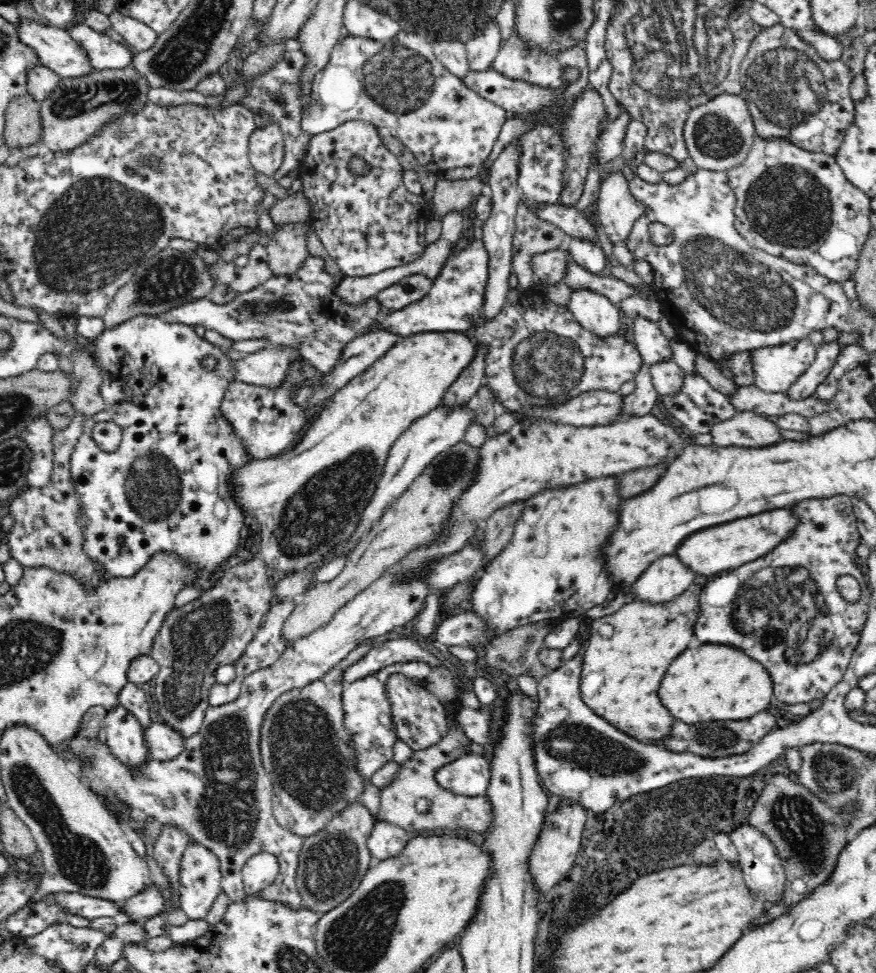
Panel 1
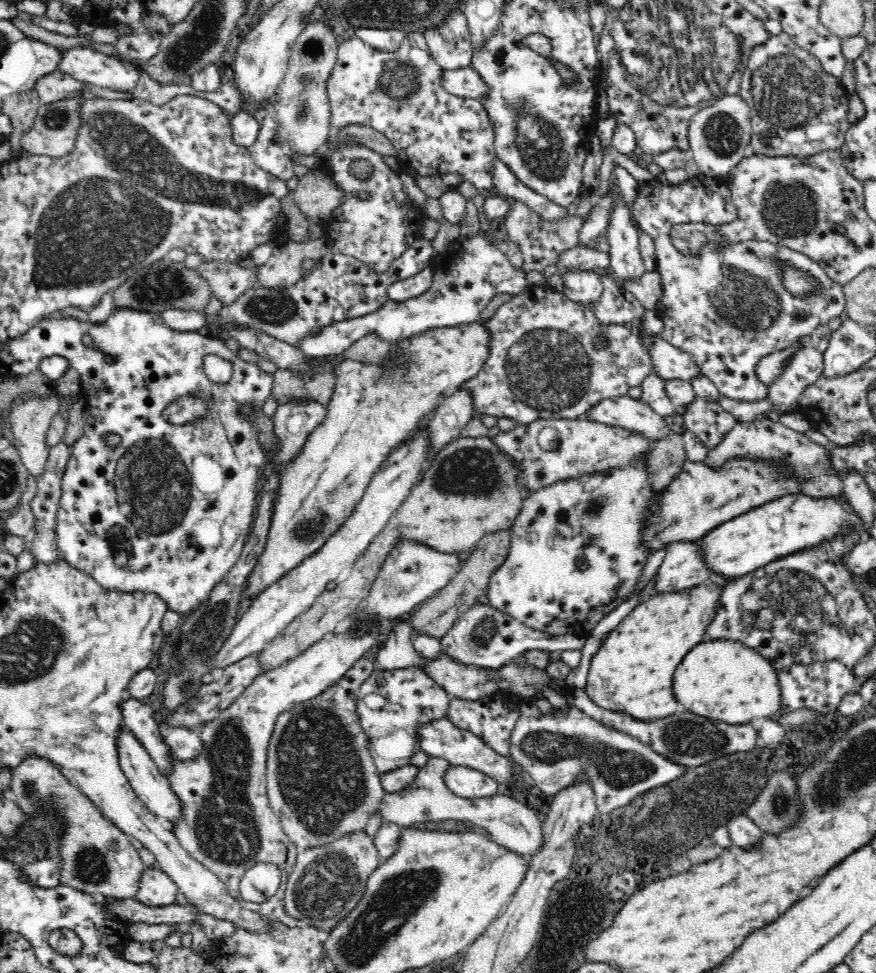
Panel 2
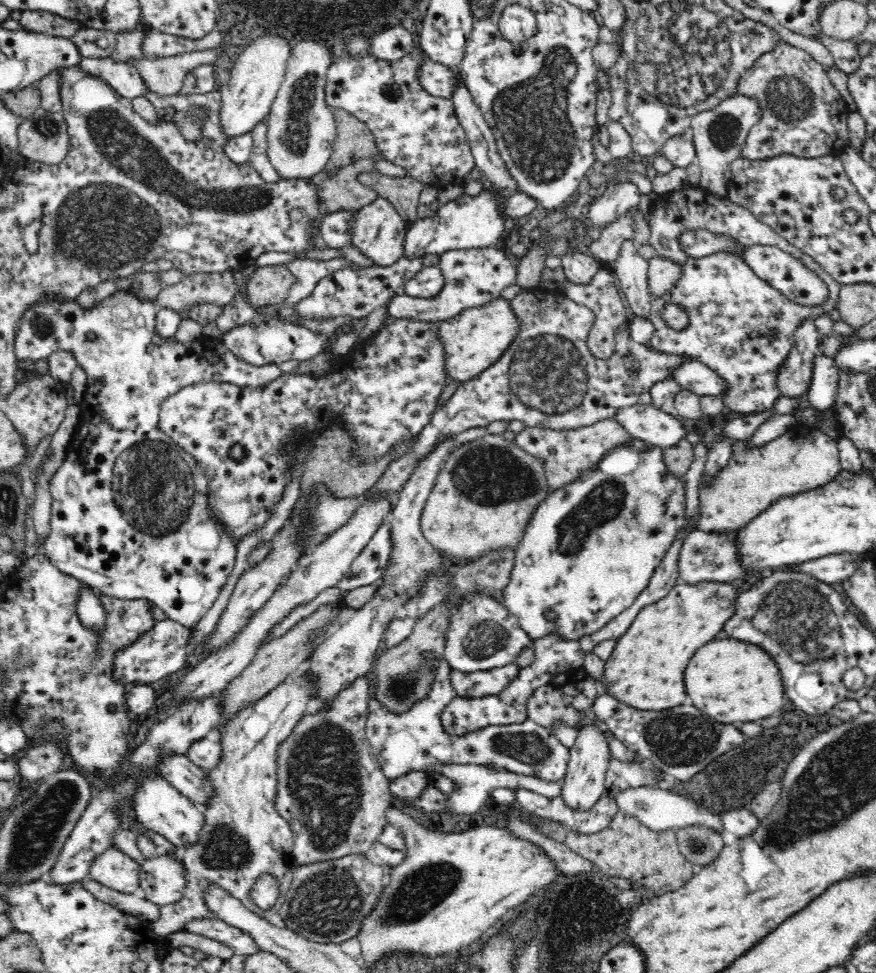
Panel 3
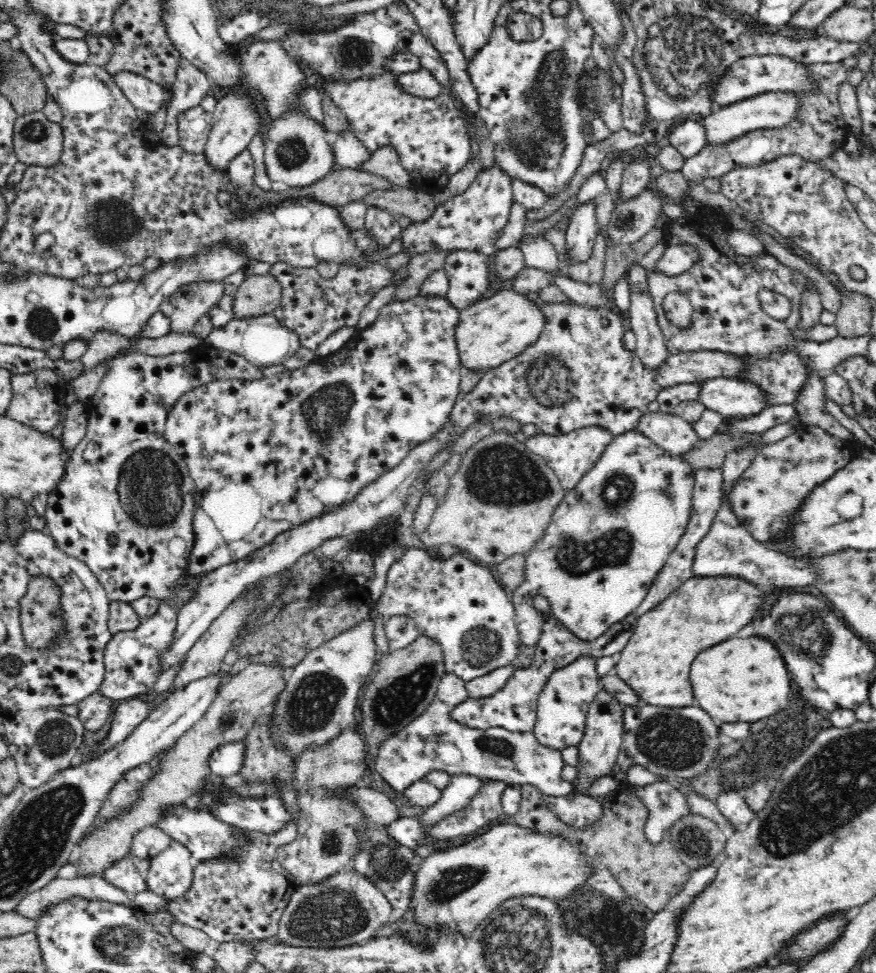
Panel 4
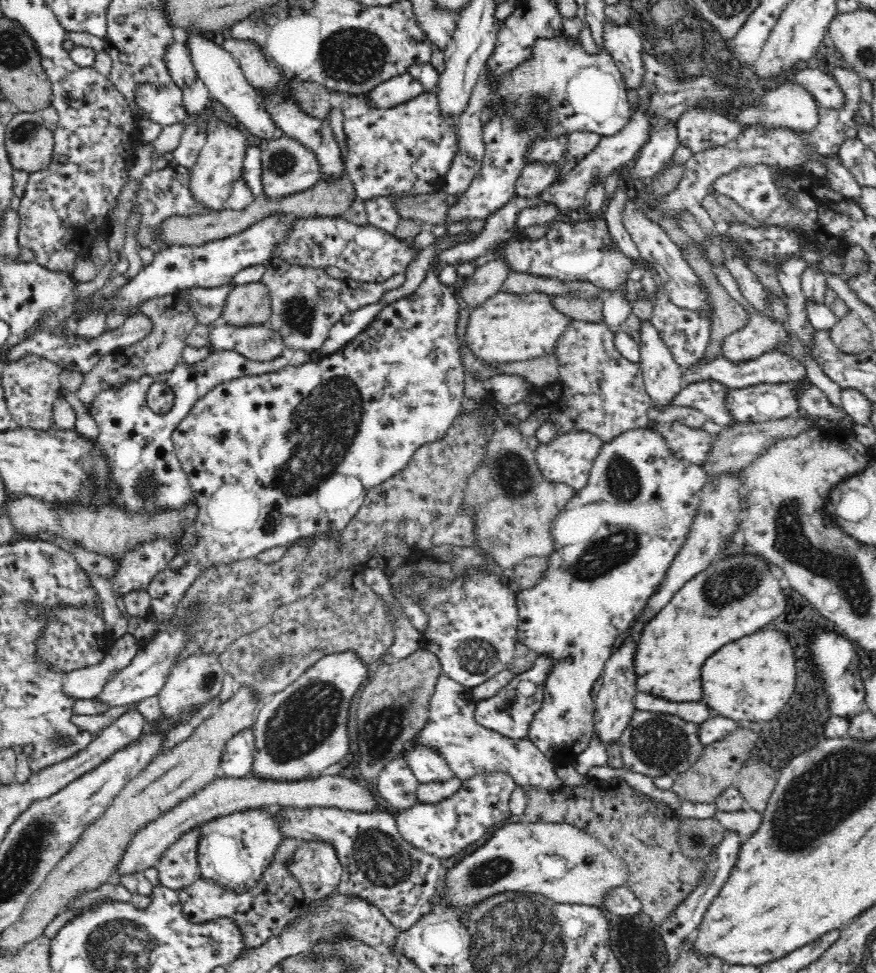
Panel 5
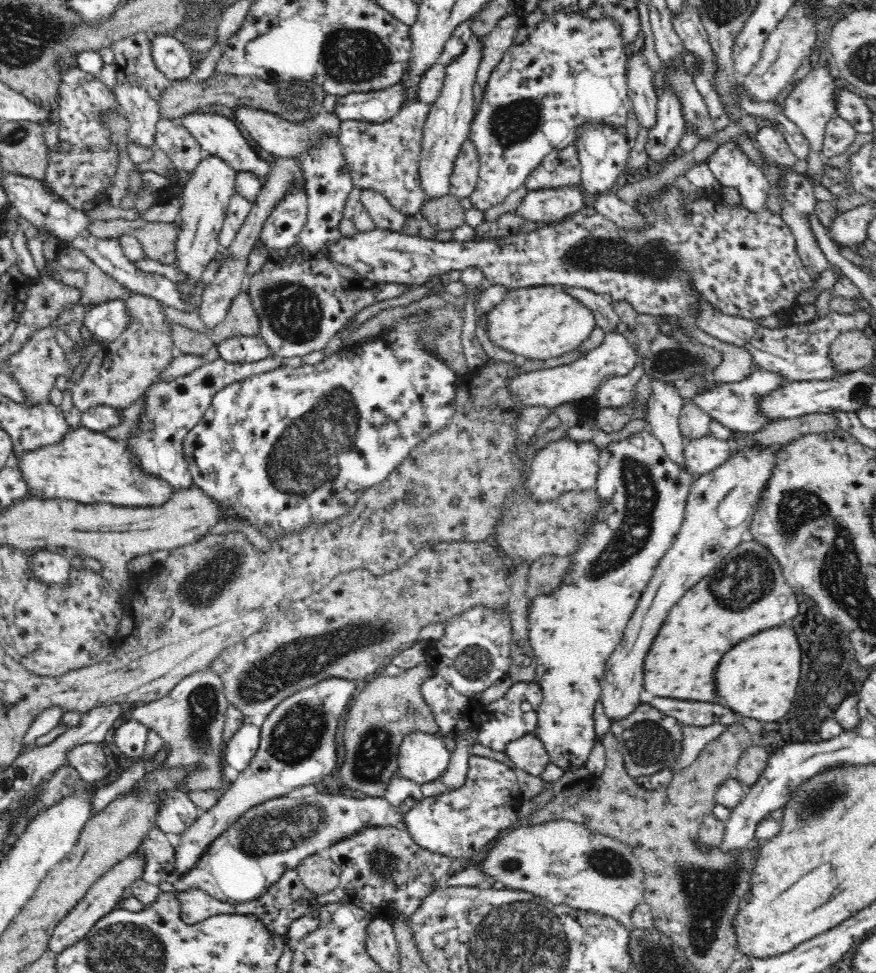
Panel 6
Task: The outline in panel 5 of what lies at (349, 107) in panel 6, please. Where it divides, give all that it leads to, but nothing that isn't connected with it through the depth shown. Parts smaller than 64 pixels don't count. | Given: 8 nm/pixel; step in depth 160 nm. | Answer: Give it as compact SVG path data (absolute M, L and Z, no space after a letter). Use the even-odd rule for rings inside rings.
M410 73L386 79L386 82L375 86L370 92L358 95L364 99L364 103L373 110L392 110L392 107L408 102L424 93L422 83Z

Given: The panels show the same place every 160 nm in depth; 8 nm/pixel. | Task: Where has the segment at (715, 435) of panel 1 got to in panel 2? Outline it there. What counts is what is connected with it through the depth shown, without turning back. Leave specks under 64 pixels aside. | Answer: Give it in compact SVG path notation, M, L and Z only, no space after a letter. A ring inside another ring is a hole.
M774 416L759 417L750 422L738 421L736 426L724 435L719 445L708 452L702 464L712 469L721 469L732 459L779 466L780 475L784 473L790 479L798 481L800 492L816 498L836 496L843 492L843 477L832 467L832 452L829 447L812 441L806 433L784 426Z

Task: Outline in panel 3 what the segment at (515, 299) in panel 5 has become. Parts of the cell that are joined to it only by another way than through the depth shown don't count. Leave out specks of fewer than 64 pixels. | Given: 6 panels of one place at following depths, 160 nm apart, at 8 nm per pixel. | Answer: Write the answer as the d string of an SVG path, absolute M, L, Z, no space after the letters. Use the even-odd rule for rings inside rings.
M503 297L482 306L472 306L461 314L438 323L440 338L446 351L448 380L467 382L502 358L520 334L520 319L514 315L509 299Z

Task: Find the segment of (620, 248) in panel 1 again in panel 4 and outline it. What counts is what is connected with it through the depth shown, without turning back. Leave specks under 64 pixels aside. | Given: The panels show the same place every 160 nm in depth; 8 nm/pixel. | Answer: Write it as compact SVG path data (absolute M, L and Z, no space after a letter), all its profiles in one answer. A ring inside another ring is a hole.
M639 264L629 270L631 292L630 314L625 318L628 328L635 335L635 354L646 369L656 370L670 358L666 338L659 328L657 313L648 291L648 272Z

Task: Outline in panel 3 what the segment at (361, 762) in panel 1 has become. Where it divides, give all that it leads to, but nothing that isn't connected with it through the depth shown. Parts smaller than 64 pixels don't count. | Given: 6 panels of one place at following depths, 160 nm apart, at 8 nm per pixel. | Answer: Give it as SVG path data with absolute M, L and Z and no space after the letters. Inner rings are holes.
M445 660L440 661L435 670L434 682L428 691L427 697L420 700L416 706L404 714L390 713L390 710L380 705L374 697L369 700L365 733L374 757L376 757L376 761L378 761L378 765L380 765L380 769L382 769L386 778L393 781L412 771L427 773L428 770L433 770L436 765L441 764L474 764L488 768L498 768L498 770L513 772L514 774L533 776L546 782L556 782L565 778L569 749L558 741L552 731L529 718L521 723L498 725L487 731L465 734L464 736L456 736L446 732L441 723L442 710L457 696L450 675L450 665Z

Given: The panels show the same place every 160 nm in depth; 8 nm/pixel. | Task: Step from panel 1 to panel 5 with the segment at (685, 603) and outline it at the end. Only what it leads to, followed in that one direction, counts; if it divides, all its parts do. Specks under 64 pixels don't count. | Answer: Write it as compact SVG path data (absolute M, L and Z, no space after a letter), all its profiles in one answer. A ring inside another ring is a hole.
M749 551L718 558L697 577L686 582L678 590L678 594L674 594L670 603L660 613L655 614L648 624L645 624L642 638L638 642L638 652L634 658L634 666L638 674L638 690L650 692L654 696L660 696L672 702L702 700L700 668L704 666L704 662L724 644L734 642L742 636L754 634L762 626L766 626L768 622L784 614L787 605L784 586L783 579L768 567L768 561L762 555Z

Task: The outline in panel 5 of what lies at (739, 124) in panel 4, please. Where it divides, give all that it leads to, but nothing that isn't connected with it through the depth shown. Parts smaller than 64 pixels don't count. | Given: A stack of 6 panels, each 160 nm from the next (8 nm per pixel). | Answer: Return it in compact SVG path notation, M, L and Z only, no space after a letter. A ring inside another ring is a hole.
M794 82L786 83L777 89L771 91L766 90L758 104L744 108L738 116L738 124L742 128L760 124L766 125L766 127L812 132L820 122L819 107L820 105L816 102L816 99L804 86Z

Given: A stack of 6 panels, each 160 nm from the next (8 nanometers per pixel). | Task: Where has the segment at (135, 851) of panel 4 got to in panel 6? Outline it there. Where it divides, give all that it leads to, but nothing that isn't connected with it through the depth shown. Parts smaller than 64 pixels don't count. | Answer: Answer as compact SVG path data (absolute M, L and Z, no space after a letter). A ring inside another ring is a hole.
M136 852L116 864L112 870L106 872L102 878L95 882L90 890L83 896L83 899L56 925L53 936L49 941L49 949L58 956L64 949L78 944L86 934L90 932L93 926L103 916L106 916L110 911L116 909L116 904L123 892L136 880L142 877L145 868L143 858L139 858Z

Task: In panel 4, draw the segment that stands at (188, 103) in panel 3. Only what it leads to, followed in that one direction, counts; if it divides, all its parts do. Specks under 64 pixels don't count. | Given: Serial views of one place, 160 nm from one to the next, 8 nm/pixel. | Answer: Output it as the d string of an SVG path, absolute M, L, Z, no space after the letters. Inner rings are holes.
M205 95L198 106L180 114L178 119L179 145L190 154L200 154L205 148L212 125L217 101L213 95Z

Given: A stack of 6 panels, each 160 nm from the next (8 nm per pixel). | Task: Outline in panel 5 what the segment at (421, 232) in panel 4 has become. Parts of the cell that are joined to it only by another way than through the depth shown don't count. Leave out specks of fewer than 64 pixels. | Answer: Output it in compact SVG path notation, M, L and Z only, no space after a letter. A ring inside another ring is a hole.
M563 32L554 38L538 38L534 42L530 58L522 60L516 68L502 72L502 78L496 82L492 100L488 105L492 117L482 128L485 153L481 169L458 202L449 206L449 222L472 221L476 218L487 220L495 210L510 202L522 169L530 163L527 156L536 141L584 131L599 134L602 138L618 134L622 127L628 125L632 116L626 91L627 84L604 42L602 46L596 46L595 53L590 54L583 49L578 38L569 40Z

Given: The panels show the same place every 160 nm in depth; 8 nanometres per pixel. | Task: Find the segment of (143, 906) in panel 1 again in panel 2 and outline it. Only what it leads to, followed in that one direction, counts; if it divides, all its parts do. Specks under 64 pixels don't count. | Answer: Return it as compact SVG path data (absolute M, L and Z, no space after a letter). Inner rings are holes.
M160 867L145 870L135 896L140 903L150 907L163 907L177 902L179 886Z

